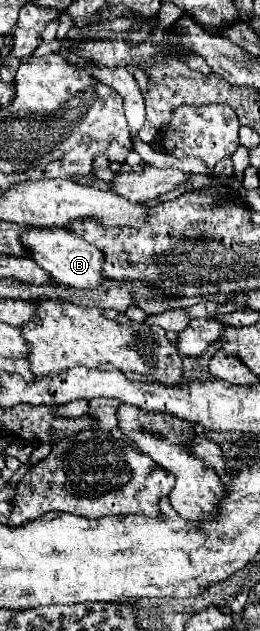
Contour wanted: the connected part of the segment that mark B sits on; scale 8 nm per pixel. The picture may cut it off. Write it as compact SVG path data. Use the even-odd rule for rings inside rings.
M29 227L27 233L21 235L21 243L31 251L31 259L41 265L55 281L69 285L73 289L105 289L107 277L101 275L105 257L101 251L71 233L63 227Z

